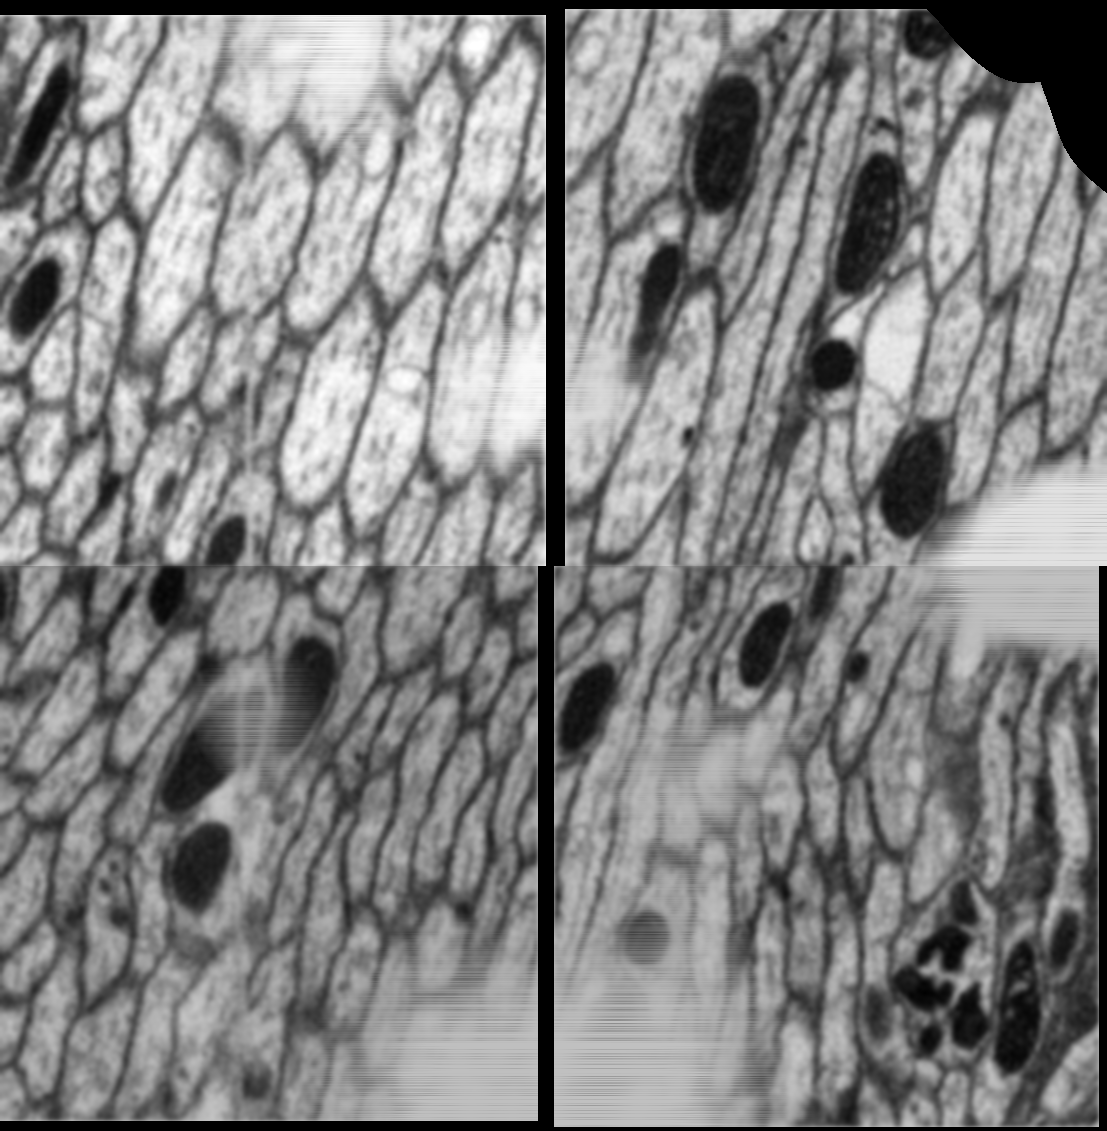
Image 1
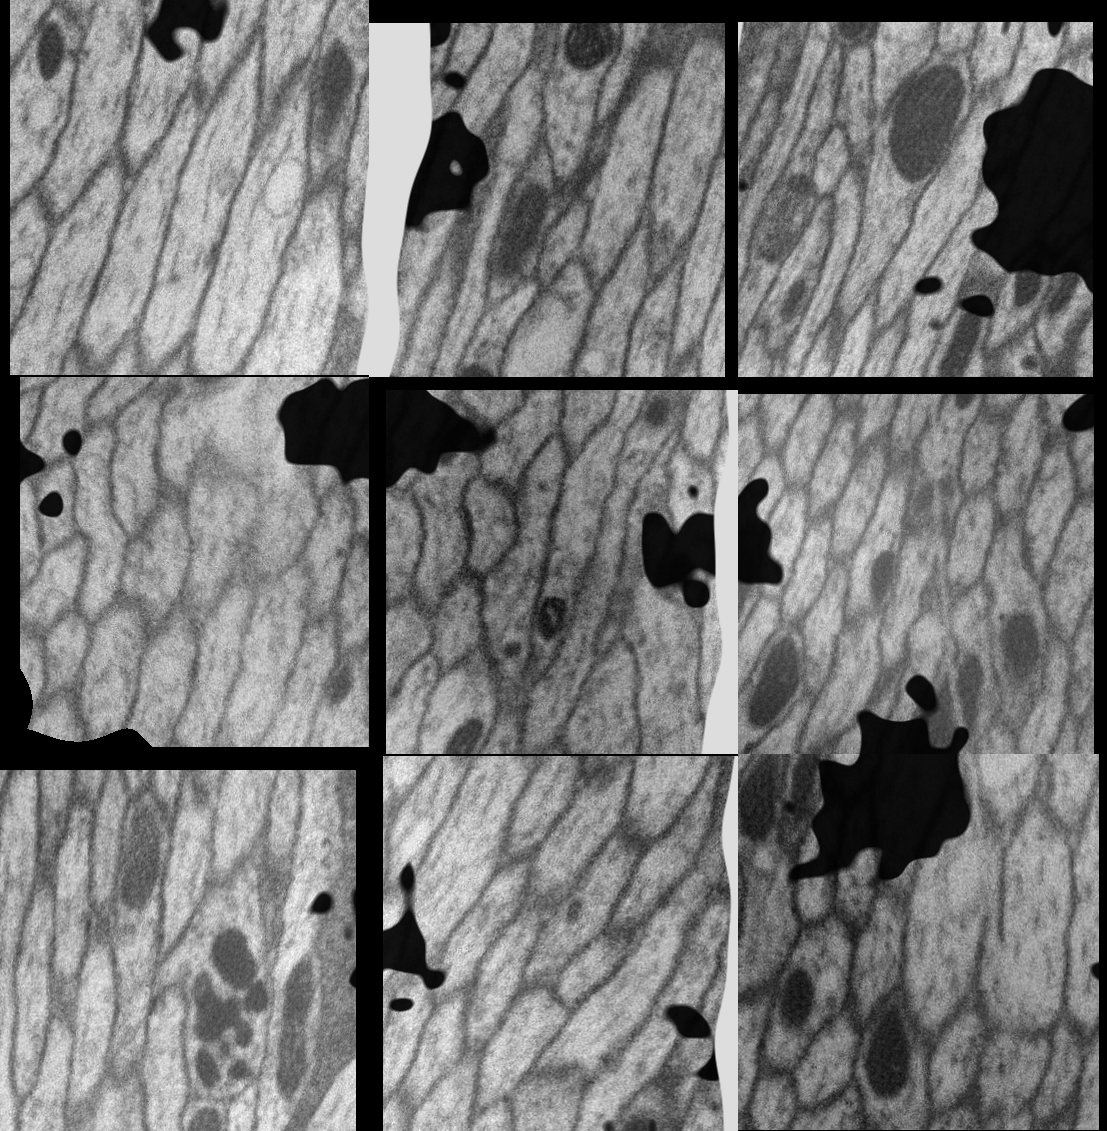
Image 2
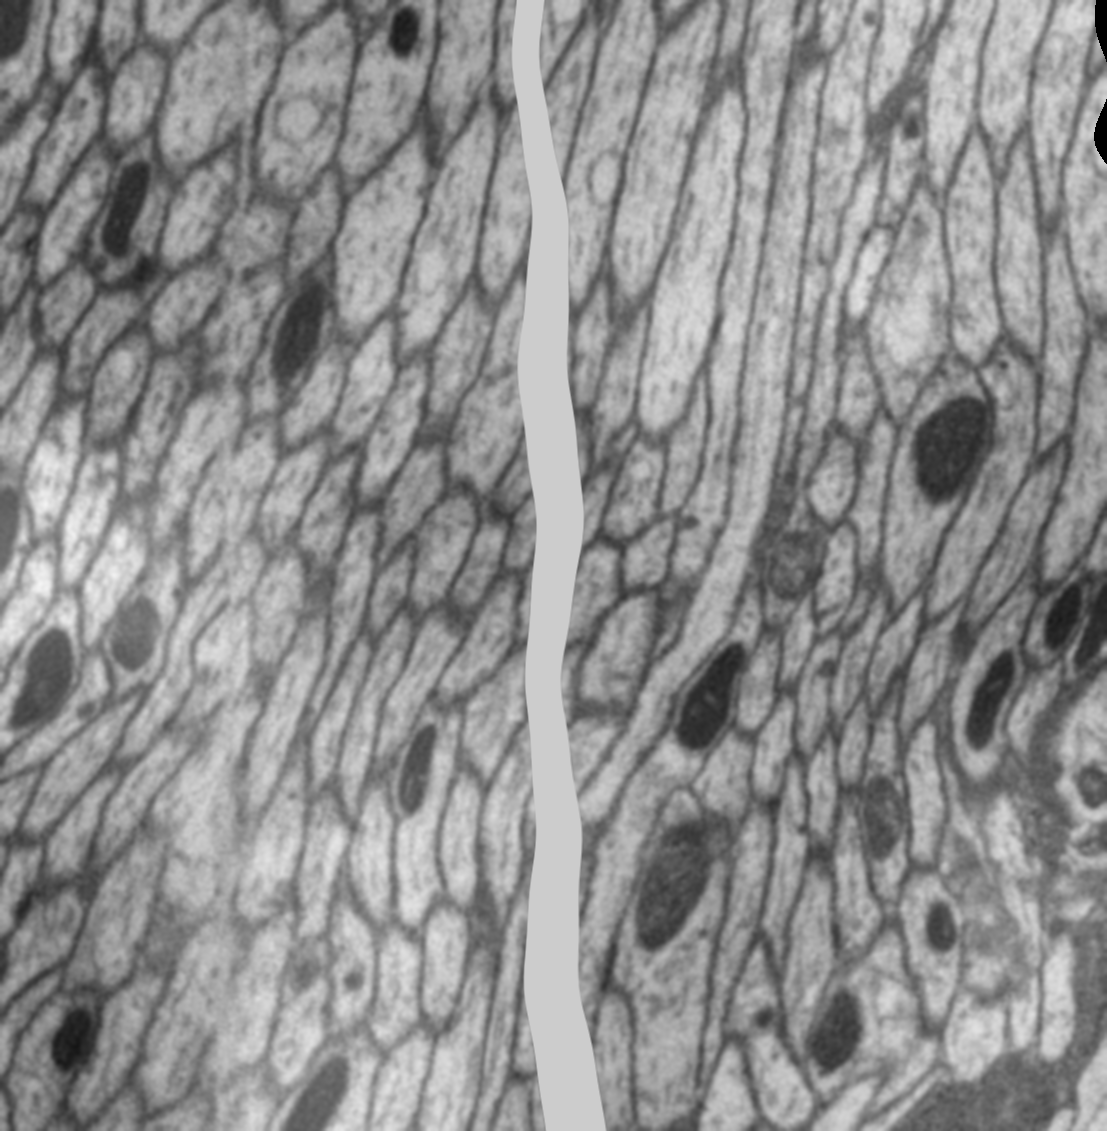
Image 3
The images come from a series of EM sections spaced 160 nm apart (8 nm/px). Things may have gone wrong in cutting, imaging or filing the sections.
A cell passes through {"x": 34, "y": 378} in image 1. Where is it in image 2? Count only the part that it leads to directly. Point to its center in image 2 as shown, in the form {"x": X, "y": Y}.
{"x": 826, "y": 1069}

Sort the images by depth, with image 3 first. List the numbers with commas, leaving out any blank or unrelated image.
3, 2, 1

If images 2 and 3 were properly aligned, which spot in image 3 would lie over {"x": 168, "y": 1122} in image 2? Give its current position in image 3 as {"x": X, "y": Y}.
{"x": 930, "y": 1050}

